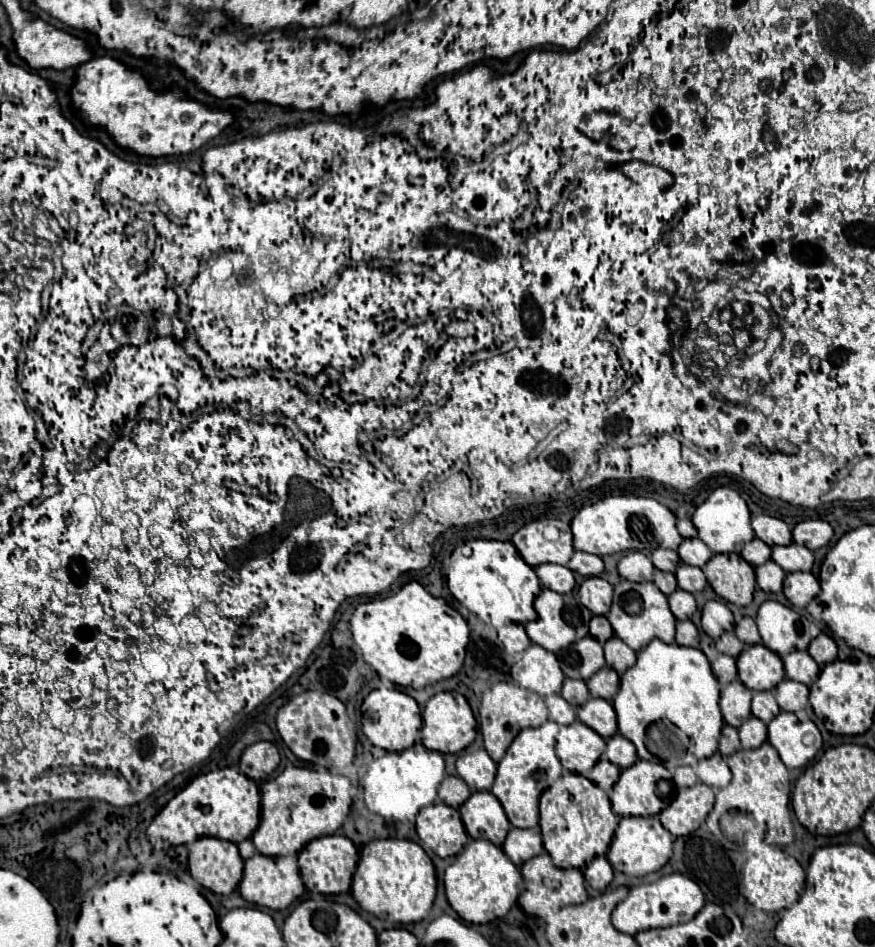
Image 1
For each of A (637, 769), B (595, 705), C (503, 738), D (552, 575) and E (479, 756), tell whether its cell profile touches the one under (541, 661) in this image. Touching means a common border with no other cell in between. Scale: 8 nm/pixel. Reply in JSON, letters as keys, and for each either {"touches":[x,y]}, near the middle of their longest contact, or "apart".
{"A":"apart","B":"apart","C":{"touches":[532,691]},"D":"apart","E":"apart"}

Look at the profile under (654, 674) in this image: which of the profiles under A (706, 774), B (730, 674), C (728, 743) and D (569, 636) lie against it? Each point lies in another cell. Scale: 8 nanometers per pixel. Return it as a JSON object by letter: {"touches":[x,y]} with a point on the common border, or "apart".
{"A":{"touches":[710,755]},"B":{"touches":[714,671]},"C":{"touches":[719,737]},"D":"apart"}

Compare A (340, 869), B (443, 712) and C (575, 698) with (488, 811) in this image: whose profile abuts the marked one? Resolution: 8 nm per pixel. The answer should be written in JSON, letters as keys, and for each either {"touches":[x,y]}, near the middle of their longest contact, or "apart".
{"A":"apart","B":"apart","C":"apart"}

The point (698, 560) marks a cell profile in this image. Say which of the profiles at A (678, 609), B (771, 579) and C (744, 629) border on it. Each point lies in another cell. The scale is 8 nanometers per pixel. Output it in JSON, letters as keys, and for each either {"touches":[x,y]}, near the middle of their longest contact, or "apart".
{"A":"apart","B":"apart","C":"apart"}

